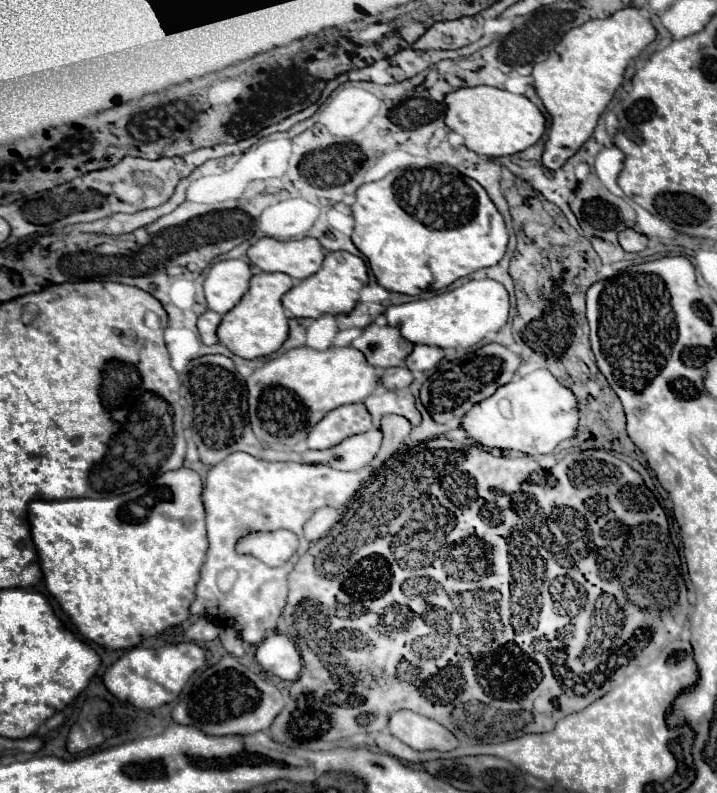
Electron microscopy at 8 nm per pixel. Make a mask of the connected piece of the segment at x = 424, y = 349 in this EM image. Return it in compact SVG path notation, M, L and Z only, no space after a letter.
M417 344L413 348L413 352L407 356L405 364L411 372L425 372L437 366L437 362L443 358L443 350L441 348L433 348L433 346L423 346Z

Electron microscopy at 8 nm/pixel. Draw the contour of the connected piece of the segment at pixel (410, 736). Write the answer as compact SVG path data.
M409 710L395 712L389 720L389 730L413 750L449 752L459 746L459 740L445 726Z

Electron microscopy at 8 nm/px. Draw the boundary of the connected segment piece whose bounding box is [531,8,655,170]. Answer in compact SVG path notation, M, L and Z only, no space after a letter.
M623 8L609 18L589 20L583 26L569 30L549 52L547 60L535 64L531 74L533 86L551 116L543 148L545 168L561 168L565 160L571 158L593 134L601 112L623 82L627 64L653 40L655 28L649 18L639 8Z

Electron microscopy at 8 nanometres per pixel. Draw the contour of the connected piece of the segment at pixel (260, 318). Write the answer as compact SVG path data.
M263 272L253 276L247 294L241 298L241 302L235 308L231 308L223 316L217 328L219 342L225 344L233 354L249 360L269 356L275 350L279 350L281 344L287 340L287 316L281 306L281 296L291 288L293 288L293 278L281 272L275 274Z

